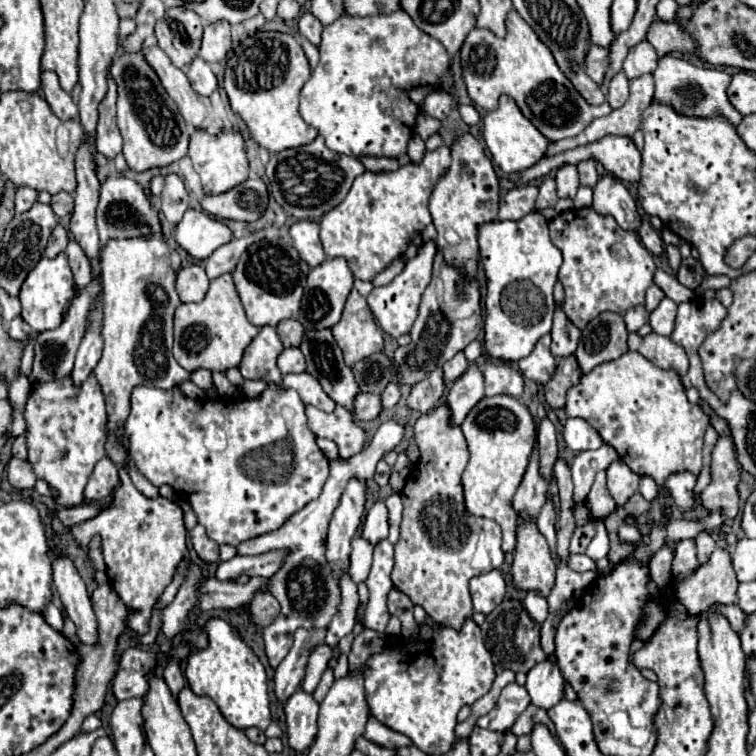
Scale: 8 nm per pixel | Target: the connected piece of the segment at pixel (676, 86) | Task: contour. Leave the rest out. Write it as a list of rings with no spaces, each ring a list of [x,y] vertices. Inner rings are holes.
[[[666,54],[664,58],[660,58],[658,68],[652,72],[652,76],[654,76],[654,84],[656,84],[654,100],[658,104],[670,106],[674,112],[678,112],[682,116],[696,116],[696,118],[722,116],[734,126],[738,124],[738,120],[742,120],[742,114],[730,104],[730,100],[726,96],[730,76],[722,70],[700,68],[700,66],[694,66],[686,60],[676,58],[674,54]]]

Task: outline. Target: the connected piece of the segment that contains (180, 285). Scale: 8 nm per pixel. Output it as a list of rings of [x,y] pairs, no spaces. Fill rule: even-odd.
[[[186,264],[176,272],[176,292],[180,302],[200,302],[208,292],[208,276],[202,266]]]

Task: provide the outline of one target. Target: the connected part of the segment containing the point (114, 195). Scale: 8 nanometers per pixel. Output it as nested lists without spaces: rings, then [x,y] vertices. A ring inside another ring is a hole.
[[[112,176],[100,188],[100,202],[96,208],[96,226],[100,232],[100,244],[106,246],[108,240],[124,238],[152,238],[162,230],[160,216],[154,204],[146,198],[146,192],[126,176]]]

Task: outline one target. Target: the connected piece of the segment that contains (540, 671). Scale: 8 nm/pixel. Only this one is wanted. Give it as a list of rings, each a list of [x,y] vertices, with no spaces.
[[[540,662],[528,672],[526,690],[530,694],[530,700],[538,708],[552,708],[558,704],[564,696],[564,678],[554,662]]]

